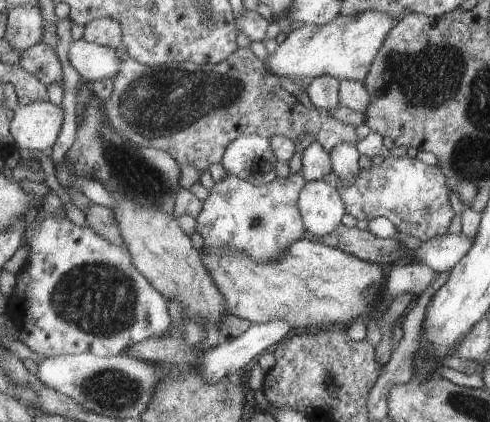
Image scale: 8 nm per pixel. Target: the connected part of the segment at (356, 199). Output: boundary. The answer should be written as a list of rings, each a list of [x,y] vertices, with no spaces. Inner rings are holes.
[[[412,153],[403,159],[388,156],[379,165],[373,164],[369,169],[361,169],[354,185],[344,187],[340,177],[334,172],[328,175],[327,181],[338,188],[348,212],[358,221],[372,221],[384,216],[398,232],[417,237],[422,242],[448,233],[454,219],[454,209],[450,203],[452,189],[448,185],[446,174],[440,166],[422,163]]]

